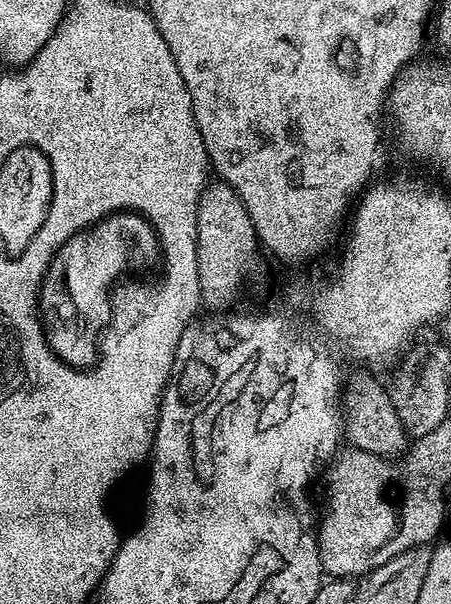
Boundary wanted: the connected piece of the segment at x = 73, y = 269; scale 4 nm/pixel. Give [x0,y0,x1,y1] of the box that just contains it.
[39,212,159,369]

